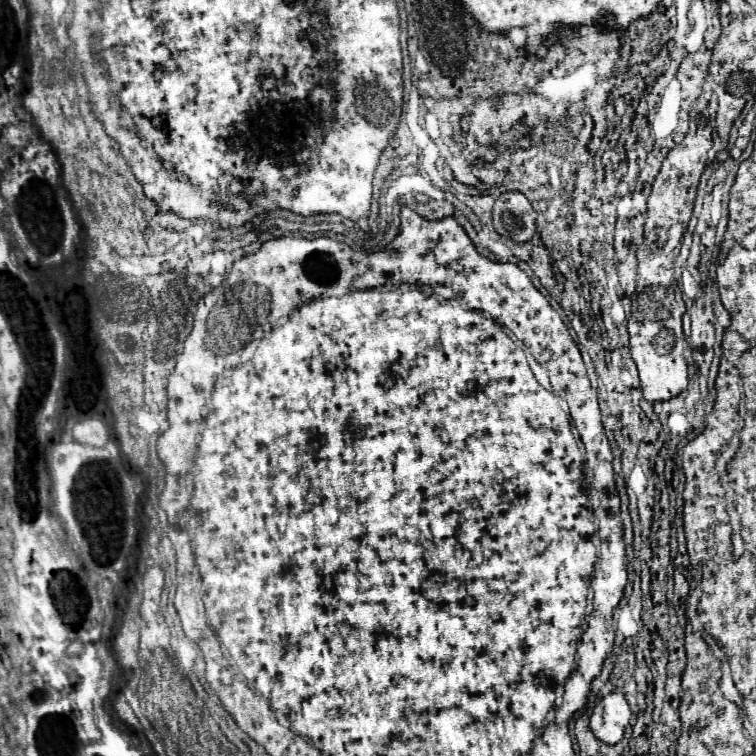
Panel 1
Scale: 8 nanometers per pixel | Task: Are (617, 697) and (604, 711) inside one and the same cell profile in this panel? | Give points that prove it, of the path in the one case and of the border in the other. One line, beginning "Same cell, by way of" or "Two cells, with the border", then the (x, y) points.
Same cell, by way of (612, 706)

